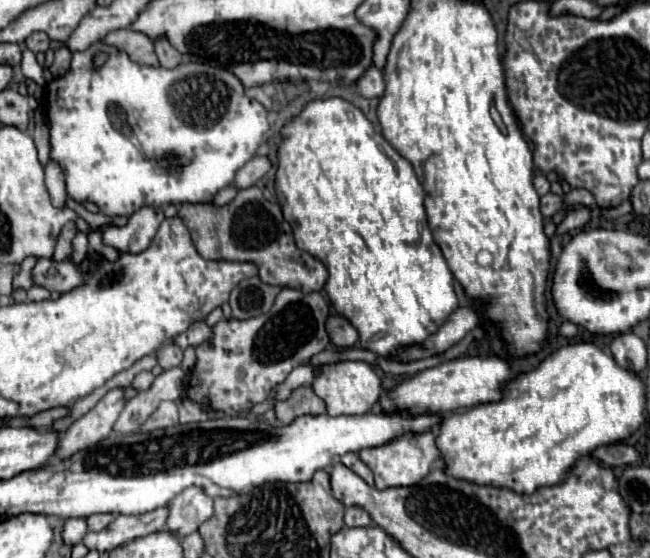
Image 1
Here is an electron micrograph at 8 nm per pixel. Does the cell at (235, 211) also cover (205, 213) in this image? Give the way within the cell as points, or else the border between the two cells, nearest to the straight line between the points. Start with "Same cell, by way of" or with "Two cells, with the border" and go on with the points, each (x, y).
Same cell, by way of (220, 219)

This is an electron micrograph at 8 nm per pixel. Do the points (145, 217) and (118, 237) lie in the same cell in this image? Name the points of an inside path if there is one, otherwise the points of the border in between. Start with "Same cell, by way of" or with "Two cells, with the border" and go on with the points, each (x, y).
Same cell, by way of (133, 226)

